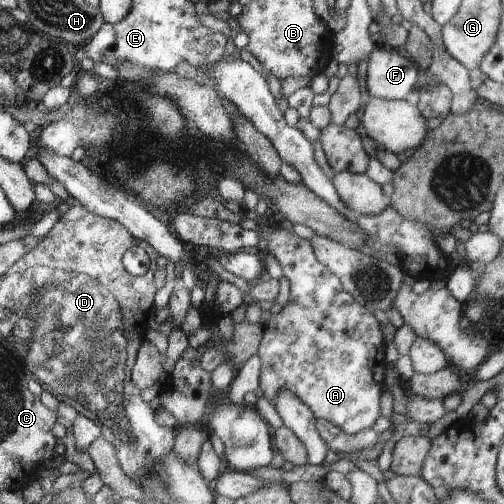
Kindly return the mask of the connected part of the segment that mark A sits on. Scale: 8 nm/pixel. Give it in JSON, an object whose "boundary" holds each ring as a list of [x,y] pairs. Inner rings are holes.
{"boundary":[[[273,223],[271,228],[259,227],[256,231],[262,236],[262,244],[257,244],[256,248],[266,254],[272,254],[278,260],[283,276],[290,282],[290,296],[289,301],[282,307],[278,313],[271,314],[270,319],[266,321],[263,326],[262,340],[260,341],[257,353],[261,360],[261,375],[259,378],[259,394],[266,396],[270,402],[280,391],[289,390],[296,393],[309,407],[312,409],[317,419],[324,419],[332,421],[338,428],[341,428],[346,434],[353,435],[364,429],[370,429],[370,426],[378,420],[380,416],[380,396],[382,396],[382,382],[378,382],[374,378],[374,374],[384,374],[384,334],[382,328],[376,320],[376,316],[372,310],[366,310],[360,306],[360,302],[353,297],[343,286],[340,279],[333,273],[326,265],[317,259],[316,250],[313,248],[311,242],[303,239],[293,232],[286,229],[280,229]]]}

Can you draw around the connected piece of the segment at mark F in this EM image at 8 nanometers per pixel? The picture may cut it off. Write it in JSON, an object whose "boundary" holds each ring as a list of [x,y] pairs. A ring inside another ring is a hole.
{"boundary":[[[376,45],[369,54],[366,70],[366,90],[370,96],[386,100],[404,100],[409,92],[418,88],[421,70],[405,53]]]}

